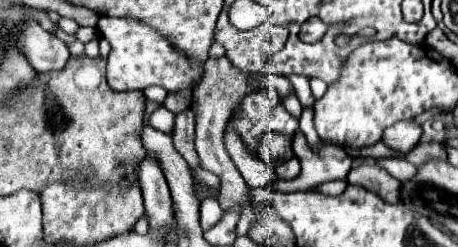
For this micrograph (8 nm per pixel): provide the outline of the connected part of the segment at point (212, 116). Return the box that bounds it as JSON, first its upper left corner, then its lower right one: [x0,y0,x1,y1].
[193,56,289,212]

